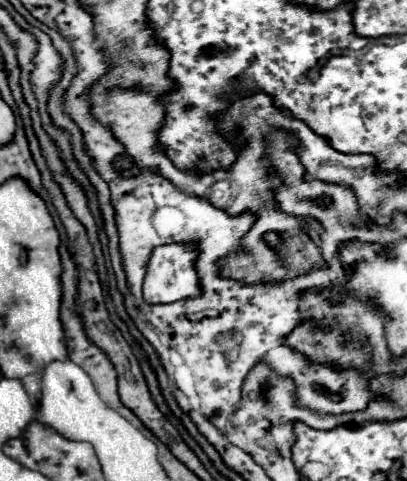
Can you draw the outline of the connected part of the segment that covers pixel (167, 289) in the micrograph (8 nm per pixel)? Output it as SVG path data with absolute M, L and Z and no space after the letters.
M168 243L154 247L144 277L144 299L148 303L174 303L188 297L200 297L202 285L196 271L196 257L198 257L196 243Z

